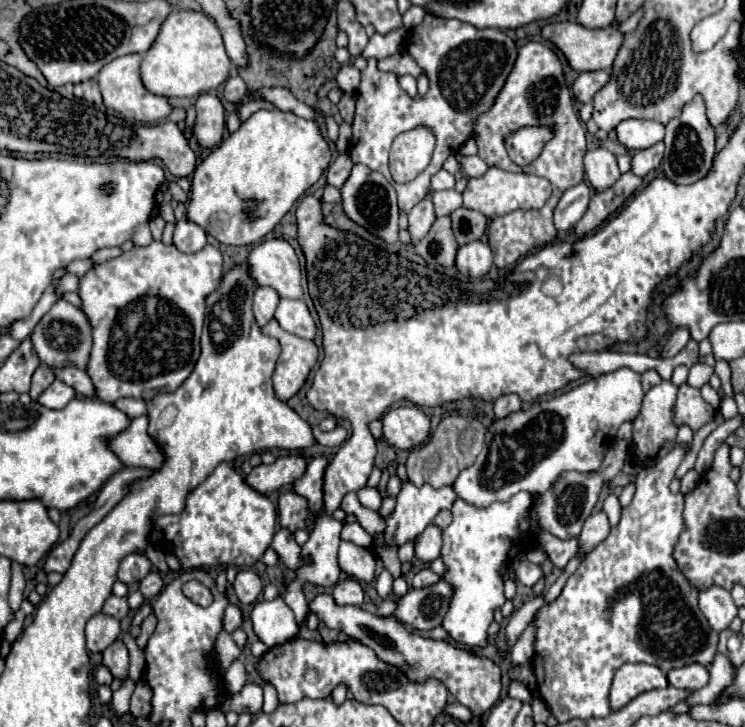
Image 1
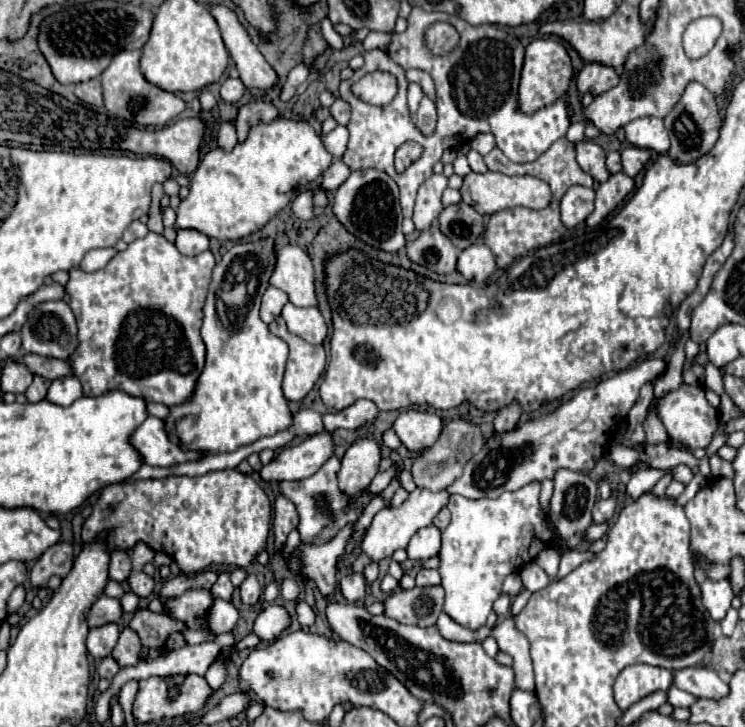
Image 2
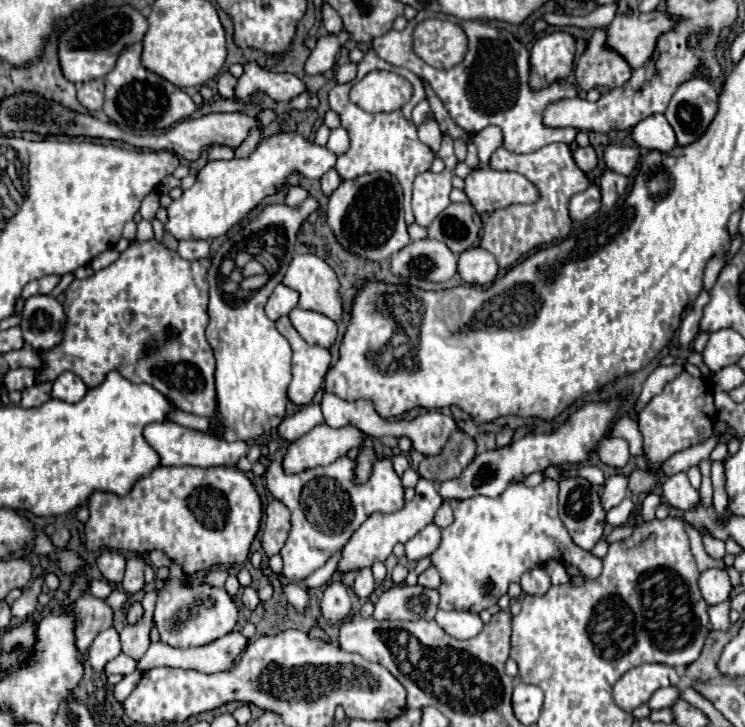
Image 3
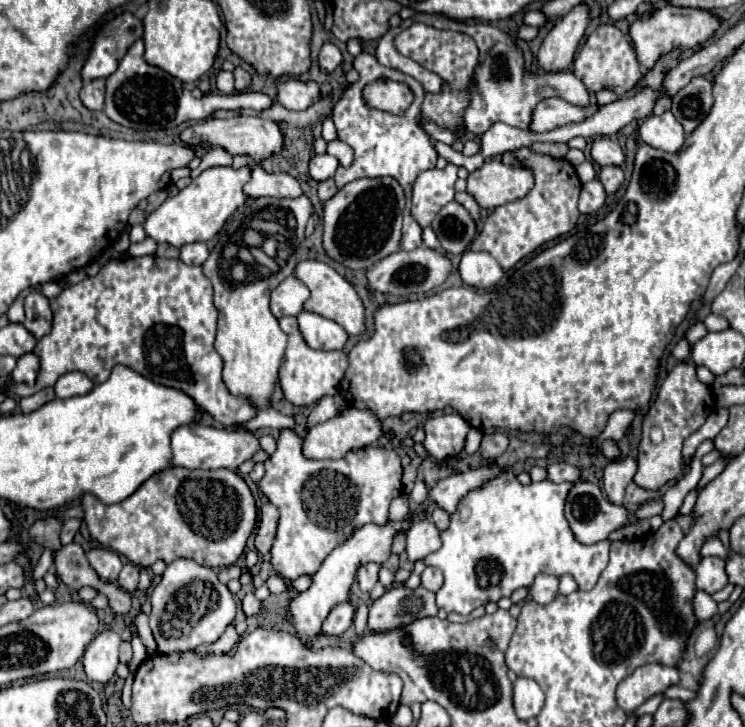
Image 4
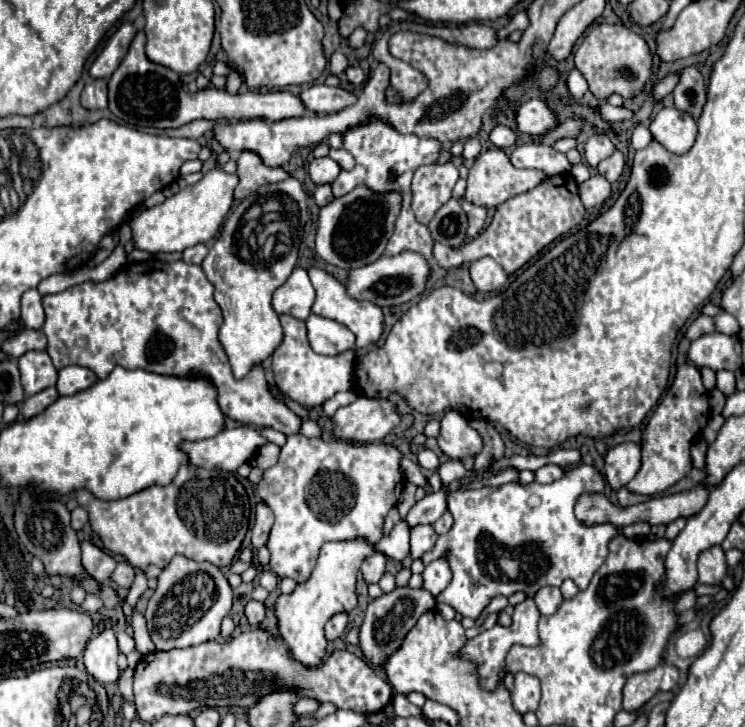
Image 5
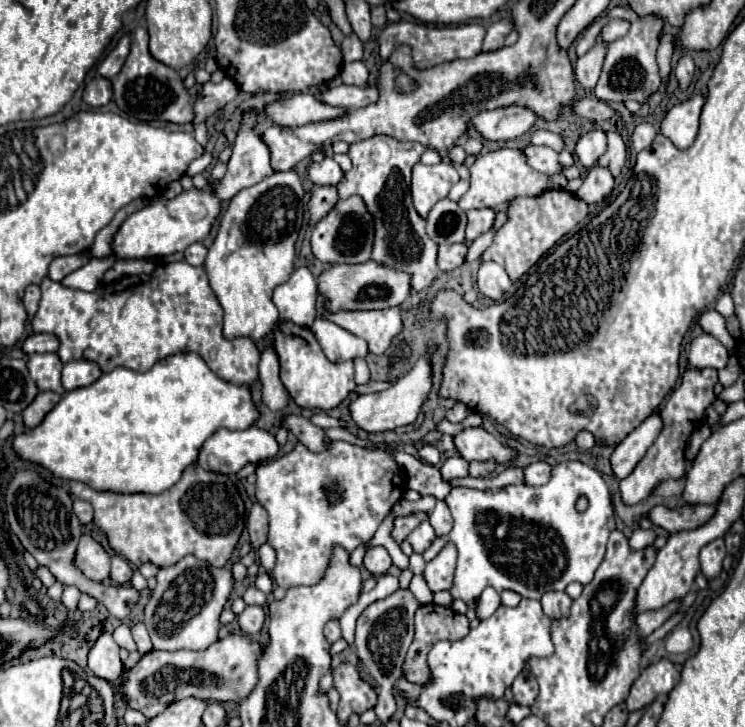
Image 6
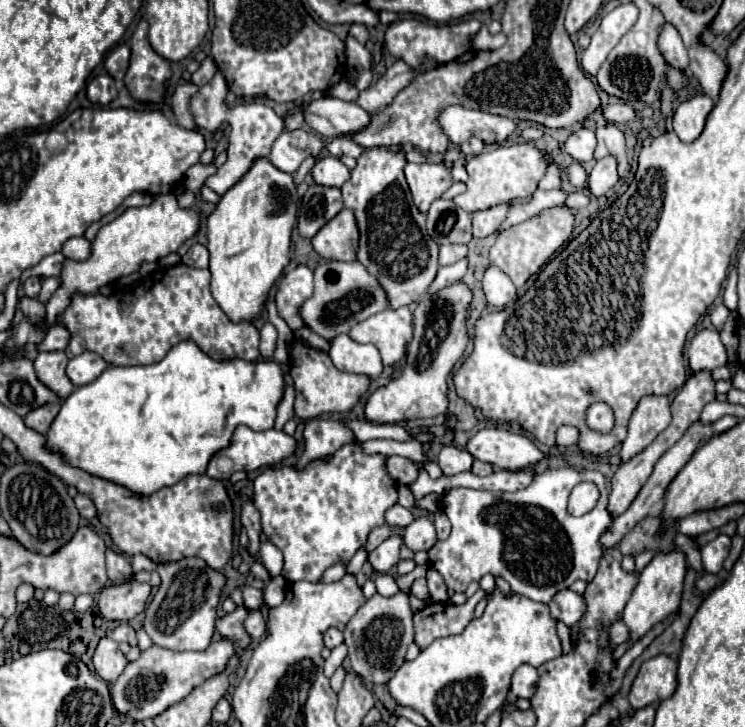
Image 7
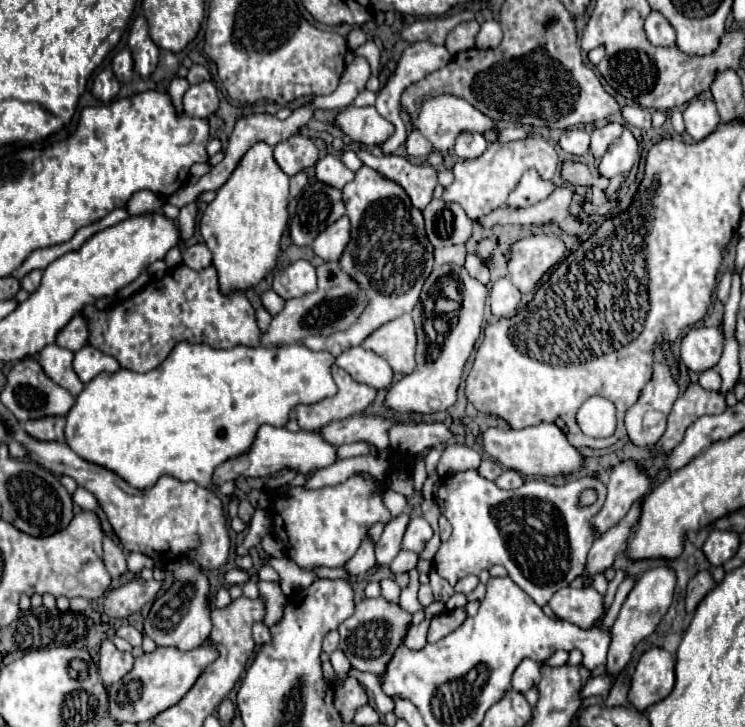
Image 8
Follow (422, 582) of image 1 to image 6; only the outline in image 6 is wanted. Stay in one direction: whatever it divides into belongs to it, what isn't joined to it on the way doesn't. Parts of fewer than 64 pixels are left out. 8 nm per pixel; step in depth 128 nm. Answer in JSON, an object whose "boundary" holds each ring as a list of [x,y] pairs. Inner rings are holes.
{"boundary":[[[446,544],[436,558],[432,558],[424,568],[424,580],[432,592],[448,590],[454,580],[456,568],[456,548],[454,544]]]}

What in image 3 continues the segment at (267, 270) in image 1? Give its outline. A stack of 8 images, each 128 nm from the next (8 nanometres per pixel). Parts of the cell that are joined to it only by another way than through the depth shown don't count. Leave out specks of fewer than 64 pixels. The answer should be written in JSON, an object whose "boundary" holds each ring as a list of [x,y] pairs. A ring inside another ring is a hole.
{"boundary":[[[294,254],[282,284],[300,294],[298,308],[340,320],[342,304],[338,296],[338,280],[334,270],[322,258],[314,254]]]}

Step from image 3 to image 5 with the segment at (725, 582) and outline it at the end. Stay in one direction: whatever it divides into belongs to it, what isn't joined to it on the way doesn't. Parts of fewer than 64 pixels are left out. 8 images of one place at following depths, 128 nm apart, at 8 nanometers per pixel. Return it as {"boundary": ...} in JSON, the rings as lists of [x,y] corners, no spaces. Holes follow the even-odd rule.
{"boundary":[[[720,546],[708,548],[698,558],[698,582],[700,584],[720,584],[728,572],[724,550]]]}

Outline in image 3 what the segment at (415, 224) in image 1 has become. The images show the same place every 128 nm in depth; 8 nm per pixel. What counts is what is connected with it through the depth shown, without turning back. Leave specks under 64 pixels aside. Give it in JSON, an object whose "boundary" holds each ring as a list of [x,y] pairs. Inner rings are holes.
{"boundary":[[[444,136],[442,146],[438,150],[438,156],[446,164],[444,172],[424,172],[414,182],[414,196],[412,196],[412,210],[416,216],[416,224],[428,226],[432,220],[450,204],[450,190],[452,190],[452,176],[456,168],[456,156],[454,156],[454,140],[450,136]]]}

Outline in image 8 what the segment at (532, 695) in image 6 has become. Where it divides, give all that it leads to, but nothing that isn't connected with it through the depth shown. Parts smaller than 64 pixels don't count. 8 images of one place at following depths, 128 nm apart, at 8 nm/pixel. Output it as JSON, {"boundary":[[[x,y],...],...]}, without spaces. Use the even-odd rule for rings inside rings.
{"boundary":[[[522,660],[512,674],[512,688],[524,694],[532,686],[536,686],[538,680],[540,680],[540,666],[534,660]]]}

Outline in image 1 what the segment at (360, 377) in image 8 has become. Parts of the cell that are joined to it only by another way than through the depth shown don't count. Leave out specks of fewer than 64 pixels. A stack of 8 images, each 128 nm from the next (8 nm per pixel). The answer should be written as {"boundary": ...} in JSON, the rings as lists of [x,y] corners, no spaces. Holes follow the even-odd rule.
{"boundary":[[[280,298],[278,308],[274,312],[274,318],[278,320],[278,324],[290,332],[296,334],[300,338],[314,338],[316,326],[314,320],[306,308],[306,304],[302,300],[292,300],[292,298]]]}

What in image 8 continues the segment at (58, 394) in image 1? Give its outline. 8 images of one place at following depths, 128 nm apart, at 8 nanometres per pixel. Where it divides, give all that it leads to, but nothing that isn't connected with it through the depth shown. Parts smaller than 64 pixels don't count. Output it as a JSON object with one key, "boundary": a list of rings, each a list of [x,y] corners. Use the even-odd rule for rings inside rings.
{"boundary":[[[86,344],[82,346],[76,354],[74,354],[74,364],[72,364],[76,376],[88,384],[94,376],[98,376],[100,372],[116,372],[120,368],[120,364],[112,358],[106,356],[102,352],[98,352],[98,348]]]}

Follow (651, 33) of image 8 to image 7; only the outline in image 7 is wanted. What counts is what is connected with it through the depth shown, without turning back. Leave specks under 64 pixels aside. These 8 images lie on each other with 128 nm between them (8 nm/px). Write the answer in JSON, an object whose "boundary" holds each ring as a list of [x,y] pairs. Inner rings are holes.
{"boundary":[[[664,24],[662,36],[658,38],[658,48],[670,66],[674,66],[678,70],[688,68],[688,62],[690,62],[688,52],[682,44],[682,38],[678,36],[678,30],[672,24]]]}

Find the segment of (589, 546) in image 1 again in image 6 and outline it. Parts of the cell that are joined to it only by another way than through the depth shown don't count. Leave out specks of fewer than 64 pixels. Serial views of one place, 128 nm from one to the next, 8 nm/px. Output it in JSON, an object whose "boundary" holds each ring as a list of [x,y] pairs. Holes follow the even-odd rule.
{"boundary":[[[654,412],[614,448],[610,456],[610,464],[618,480],[626,478],[636,468],[636,464],[642,460],[642,456],[646,454],[650,444],[656,440],[660,430],[662,430],[662,420],[658,412]]]}

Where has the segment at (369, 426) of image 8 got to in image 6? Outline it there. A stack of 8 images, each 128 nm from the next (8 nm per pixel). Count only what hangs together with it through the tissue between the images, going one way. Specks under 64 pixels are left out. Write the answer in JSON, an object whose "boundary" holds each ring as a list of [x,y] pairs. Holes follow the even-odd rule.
{"boundary":[[[288,414],[288,416],[282,418],[282,426],[284,426],[288,432],[292,432],[292,434],[298,438],[298,442],[306,444],[306,448],[310,448],[312,452],[320,452],[320,450],[326,448],[326,444],[328,444],[328,440],[324,438],[322,428],[314,426],[314,424],[312,424],[308,418],[304,418],[304,416]]]}

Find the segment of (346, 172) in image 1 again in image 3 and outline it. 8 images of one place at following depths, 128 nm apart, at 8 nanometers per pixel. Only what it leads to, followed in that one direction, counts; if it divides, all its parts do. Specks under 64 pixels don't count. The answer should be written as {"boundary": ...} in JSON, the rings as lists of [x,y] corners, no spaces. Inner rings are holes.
{"boundary":[[[336,168],[328,170],[328,172],[322,176],[322,192],[324,192],[326,196],[330,196],[330,194],[340,186],[340,182],[342,182],[342,178],[338,176]]]}

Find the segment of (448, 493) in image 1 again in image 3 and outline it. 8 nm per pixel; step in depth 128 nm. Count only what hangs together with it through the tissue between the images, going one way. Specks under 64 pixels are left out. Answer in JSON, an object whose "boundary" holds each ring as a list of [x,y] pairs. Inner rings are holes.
{"boundary":[[[420,480],[414,490],[416,490],[416,496],[410,500],[410,504],[406,502],[406,506],[402,510],[392,512],[392,514],[376,512],[354,532],[350,542],[344,546],[344,556],[342,556],[340,564],[338,564],[340,572],[372,566],[374,562],[384,562],[392,554],[392,548],[394,548],[396,542],[406,544],[416,532],[420,532],[424,526],[428,526],[434,520],[436,510],[444,502],[442,496],[438,494],[436,484],[430,482],[430,480]]]}

